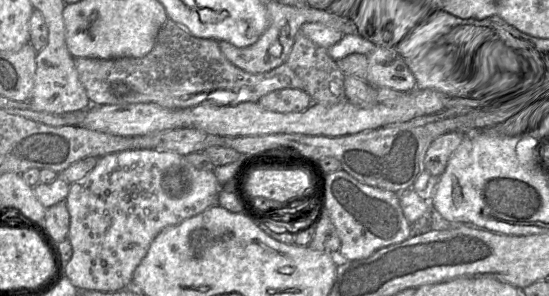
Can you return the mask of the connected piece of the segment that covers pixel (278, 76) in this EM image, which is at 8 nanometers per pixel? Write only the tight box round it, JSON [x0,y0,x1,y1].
[75,19,304,109]

